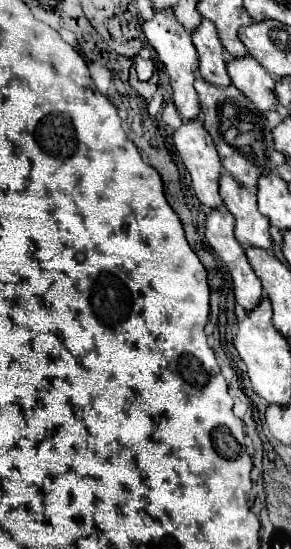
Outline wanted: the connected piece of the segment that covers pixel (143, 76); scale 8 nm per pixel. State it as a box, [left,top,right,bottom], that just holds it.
[134,54,154,80]

